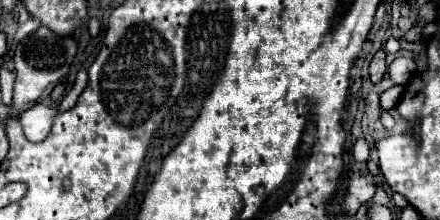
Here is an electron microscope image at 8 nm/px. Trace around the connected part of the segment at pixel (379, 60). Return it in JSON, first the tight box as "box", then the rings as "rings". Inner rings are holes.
{"box":[370,49,386,83],"rings":[[[380,49],[374,57],[372,57],[372,63],[370,63],[370,81],[372,83],[380,83],[382,77],[386,73],[386,53]]]}

